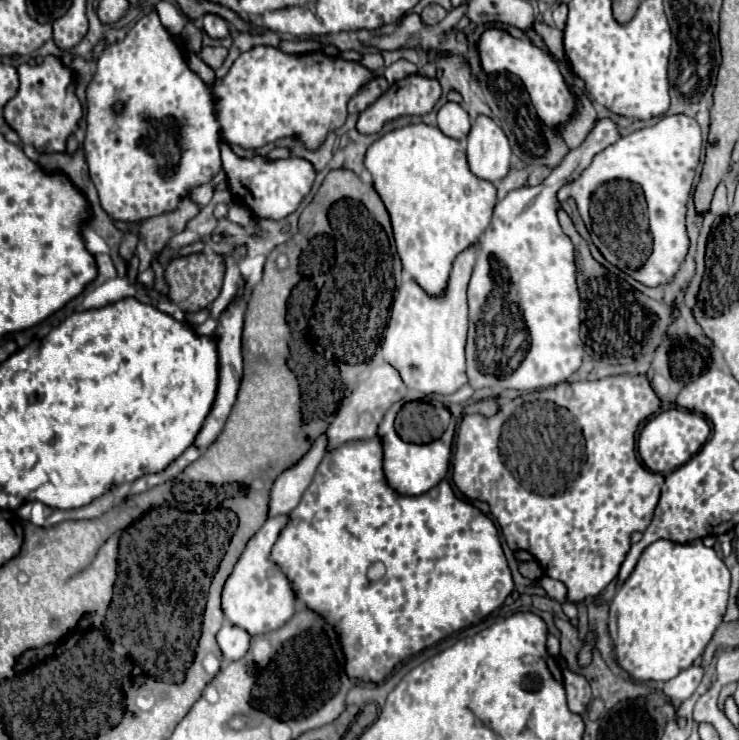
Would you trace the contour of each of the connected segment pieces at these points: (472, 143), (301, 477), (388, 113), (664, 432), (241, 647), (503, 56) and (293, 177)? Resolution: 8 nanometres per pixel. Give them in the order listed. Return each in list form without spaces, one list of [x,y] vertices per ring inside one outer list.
[[[478,116],[468,134],[468,166],[488,182],[504,178],[510,170],[510,142],[502,128],[488,116]]]
[[[322,434],[312,448],[290,468],[286,468],[272,484],[270,488],[270,502],[268,502],[268,518],[290,514],[298,500],[302,498],[302,492],[310,486],[310,480],[314,478],[314,472],[326,454],[328,436]]]
[[[420,74],[406,76],[404,80],[392,84],[370,108],[366,108],[360,114],[356,128],[362,134],[374,134],[384,126],[384,122],[394,120],[398,116],[404,114],[422,116],[434,108],[440,94],[442,90],[438,80]]]
[[[680,408],[662,410],[652,420],[648,420],[644,428],[640,430],[638,454],[652,472],[670,474],[674,468],[686,464],[686,460],[690,460],[690,456],[694,456],[702,448],[708,436],[710,436],[710,426],[704,416],[688,412],[688,410],[680,410]]]
[[[224,624],[216,634],[216,640],[218,640],[224,662],[234,662],[248,652],[250,636],[232,624]]]
[[[490,28],[482,34],[480,42],[478,42],[478,52],[480,52],[480,62],[482,68],[492,74],[492,72],[500,72],[500,70],[508,70],[512,74],[518,74],[520,80],[524,82],[532,104],[536,106],[538,116],[542,118],[542,122],[546,126],[558,128],[560,124],[564,124],[570,114],[576,110],[576,102],[558,70],[556,60],[550,54],[544,54],[540,48],[536,48],[530,40],[520,40],[520,38],[512,38],[510,34],[498,30],[498,28]]]
[[[221,138],[220,152],[222,170],[228,176],[228,184],[242,184],[246,192],[238,196],[238,204],[246,206],[254,218],[258,220],[282,220],[292,214],[302,198],[310,192],[312,182],[316,178],[314,166],[304,158],[288,158],[288,160],[268,160],[266,156],[254,158],[238,158],[226,141]]]

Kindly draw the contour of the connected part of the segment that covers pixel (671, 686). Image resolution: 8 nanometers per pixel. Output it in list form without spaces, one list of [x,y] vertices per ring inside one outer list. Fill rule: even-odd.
[[[690,666],[688,670],[682,670],[676,678],[668,680],[662,686],[662,692],[666,698],[670,698],[670,702],[674,704],[674,708],[678,708],[686,698],[692,696],[692,692],[698,688],[700,680],[704,676],[704,668],[700,666]]]

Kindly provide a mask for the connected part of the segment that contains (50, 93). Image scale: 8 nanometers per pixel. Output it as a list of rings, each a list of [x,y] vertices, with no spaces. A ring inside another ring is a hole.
[[[46,56],[40,66],[18,66],[18,94],[4,106],[6,122],[20,138],[48,138],[48,150],[64,152],[66,138],[78,128],[82,106],[74,94],[74,74],[56,56]]]

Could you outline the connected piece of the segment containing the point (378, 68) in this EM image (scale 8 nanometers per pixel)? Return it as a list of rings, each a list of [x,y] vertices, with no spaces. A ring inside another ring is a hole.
[[[366,52],[366,54],[362,56],[360,64],[362,64],[364,68],[368,68],[370,72],[376,72],[376,74],[384,72],[384,62],[382,62],[382,56],[380,56],[378,52]]]

